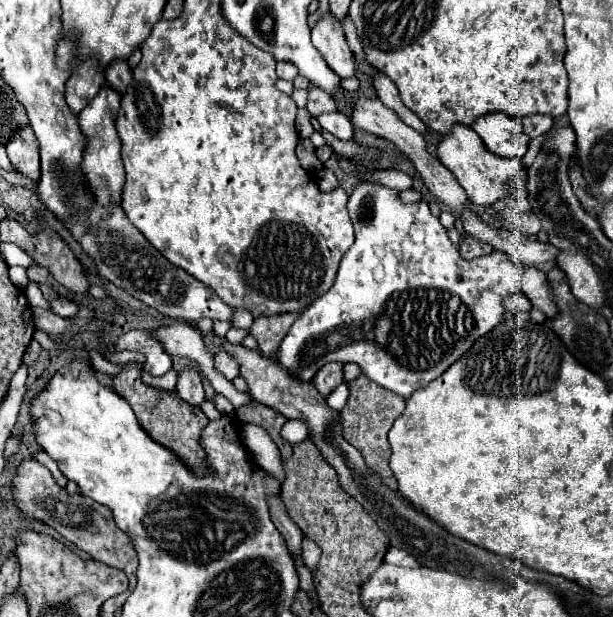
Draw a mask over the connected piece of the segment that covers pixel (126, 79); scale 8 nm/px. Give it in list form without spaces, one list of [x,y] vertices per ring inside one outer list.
[[[115,61],[111,67],[107,67],[105,71],[105,79],[107,79],[107,85],[111,89],[115,89],[117,93],[125,93],[131,79],[133,79],[133,73],[129,69],[129,65],[125,61]]]

